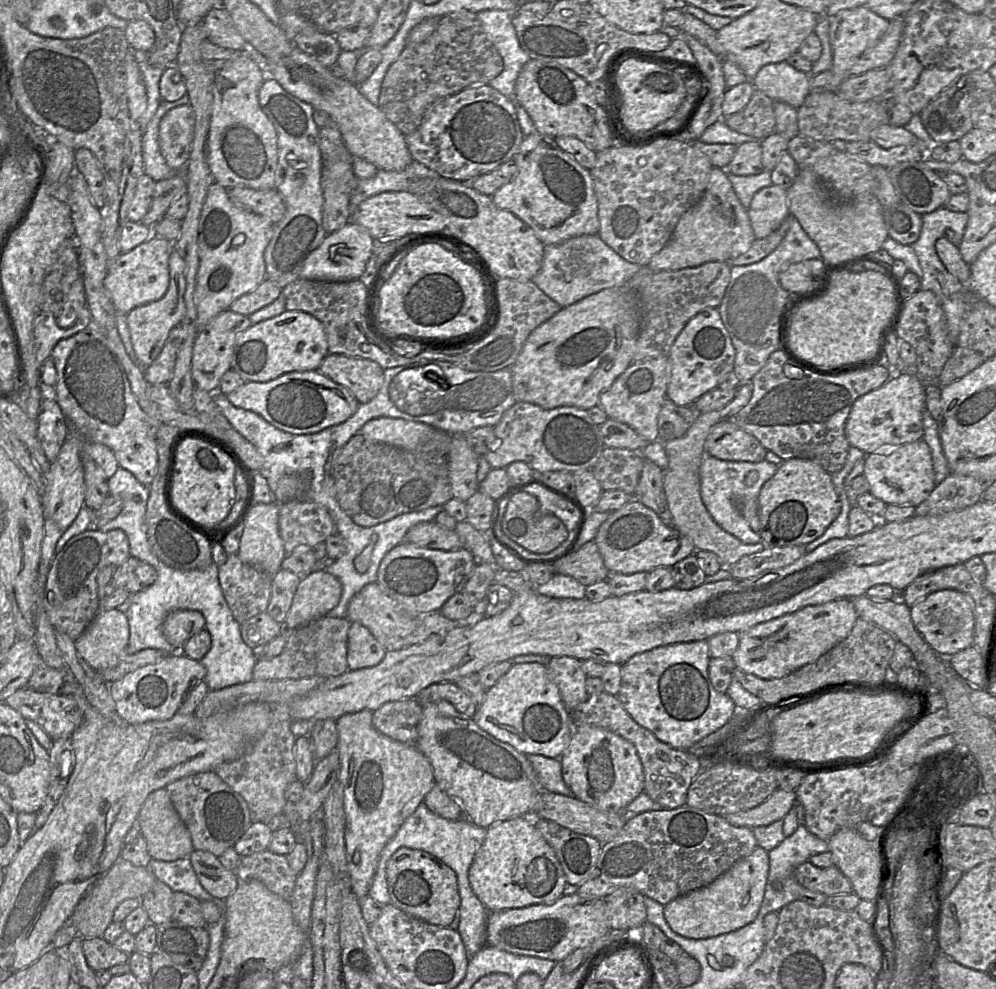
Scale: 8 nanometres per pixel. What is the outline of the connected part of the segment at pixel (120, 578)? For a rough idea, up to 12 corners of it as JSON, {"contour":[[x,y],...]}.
{"contour":[[129,558],[114,569],[111,582],[135,594],[157,579],[155,568]]}

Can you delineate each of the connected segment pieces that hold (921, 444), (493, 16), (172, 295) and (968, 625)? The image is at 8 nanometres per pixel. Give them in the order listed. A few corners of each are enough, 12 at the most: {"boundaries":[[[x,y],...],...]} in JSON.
{"boundaries":[[[924,439],[870,454],[864,473],[887,505],[918,506],[936,487]],[[512,12],[477,13],[503,60],[488,85],[519,102],[515,83],[530,57],[519,44]],[[175,249],[161,299],[126,315],[143,368],[185,316],[185,263]],[[945,589],[911,607],[925,641],[951,657],[973,645],[972,597]]]}

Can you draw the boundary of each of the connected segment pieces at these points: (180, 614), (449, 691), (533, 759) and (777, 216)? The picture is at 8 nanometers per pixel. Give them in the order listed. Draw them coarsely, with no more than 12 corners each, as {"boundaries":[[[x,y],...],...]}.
{"boundaries":[[[177,610],[162,633],[176,652],[205,629],[201,612]],[[455,682],[432,684],[415,699],[421,705],[448,701],[473,718],[478,704]],[[526,755],[543,791],[573,796],[559,759]],[[760,189],[747,212],[756,240],[790,214],[787,190]]]}

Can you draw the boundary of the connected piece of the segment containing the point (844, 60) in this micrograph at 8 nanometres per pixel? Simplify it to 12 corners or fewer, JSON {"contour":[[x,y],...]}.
{"contour":[[867,6],[829,21],[836,91],[890,21]]}

